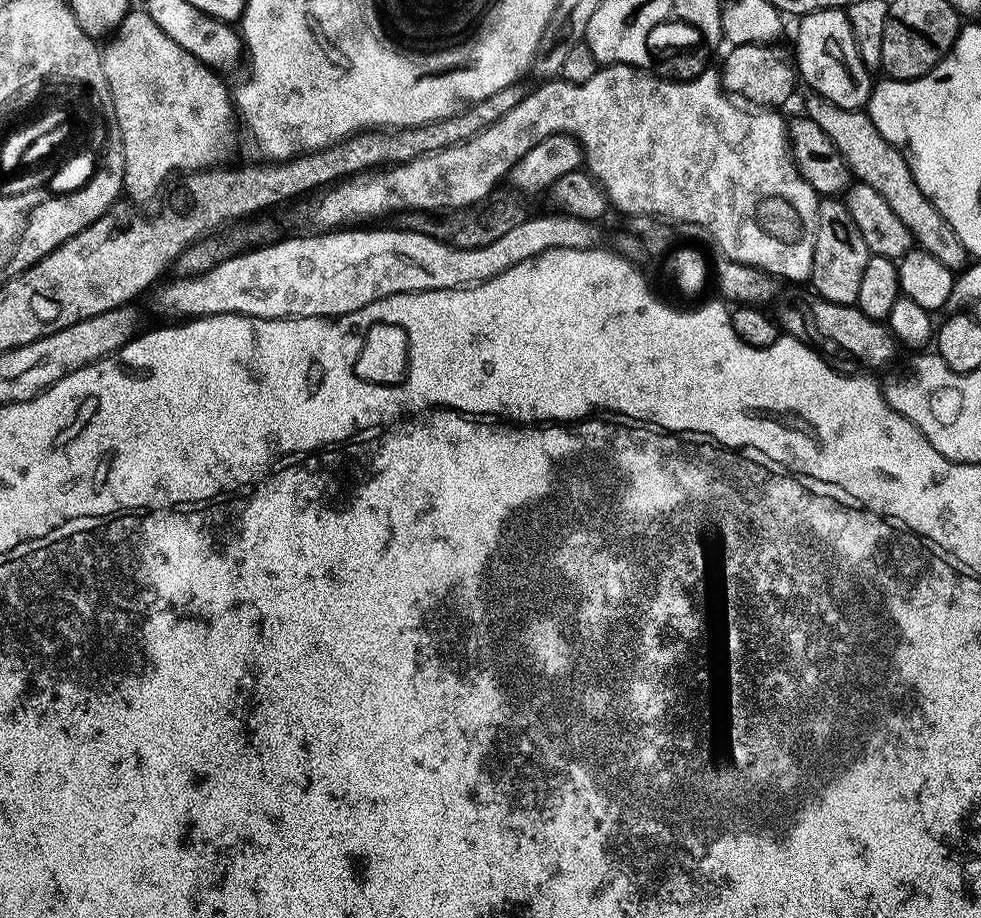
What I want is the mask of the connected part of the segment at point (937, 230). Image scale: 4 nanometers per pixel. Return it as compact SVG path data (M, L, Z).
M815 94L809 97L802 108L803 115L809 116L830 137L830 142L838 146L838 154L846 158L848 169L852 171L855 179L866 186L874 186L874 190L878 190L878 194L886 198L886 206L890 206L890 210L898 214L902 226L910 230L913 238L952 236L950 222L946 222L946 218L938 214L930 198L926 198L926 194L918 190L918 182L914 182L914 174L910 174L910 166L906 166L903 154L890 142L886 142L882 134L878 134L878 126L874 126L867 111L846 110L842 106L834 106L834 102Z

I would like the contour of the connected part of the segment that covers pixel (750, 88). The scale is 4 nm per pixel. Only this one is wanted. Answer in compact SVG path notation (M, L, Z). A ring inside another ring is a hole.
M738 44L729 47L724 65L719 65L720 85L733 98L748 96L753 109L780 110L796 92L798 73L796 65L782 49L772 44Z

